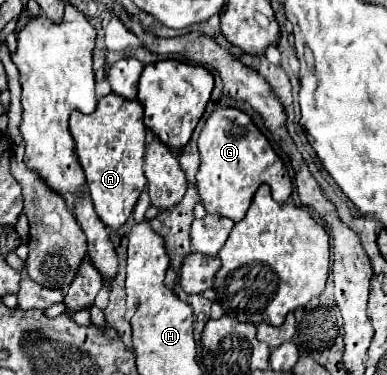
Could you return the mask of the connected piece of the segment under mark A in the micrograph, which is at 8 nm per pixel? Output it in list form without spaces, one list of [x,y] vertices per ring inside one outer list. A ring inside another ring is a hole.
[[[114,93],[102,97],[94,113],[84,115],[80,111],[72,111],[70,115],[70,131],[76,141],[76,153],[86,175],[86,185],[94,203],[94,211],[112,231],[120,229],[126,223],[142,189],[146,187],[146,177],[142,171],[146,151],[146,127],[142,119],[144,107],[140,107],[138,101],[122,99]],[[138,125],[142,125],[140,141]]]

